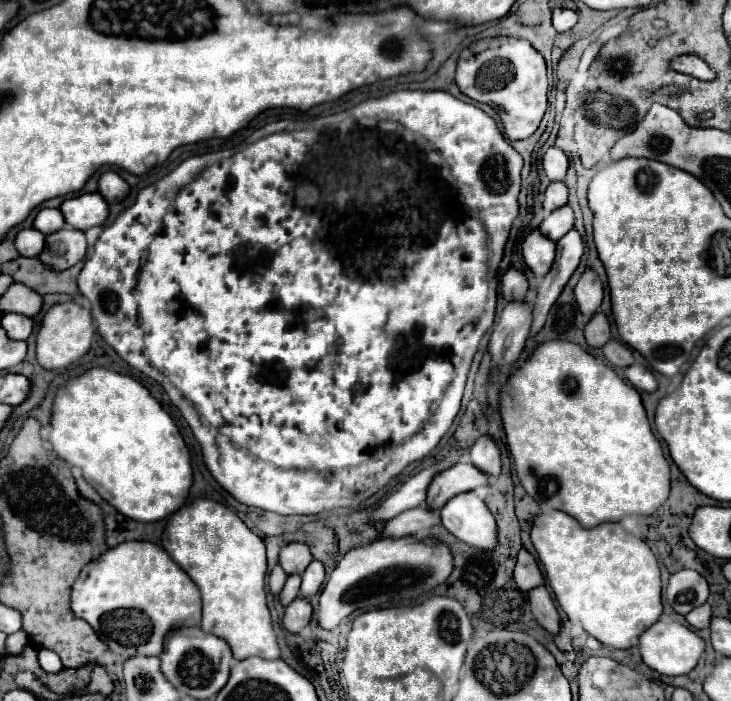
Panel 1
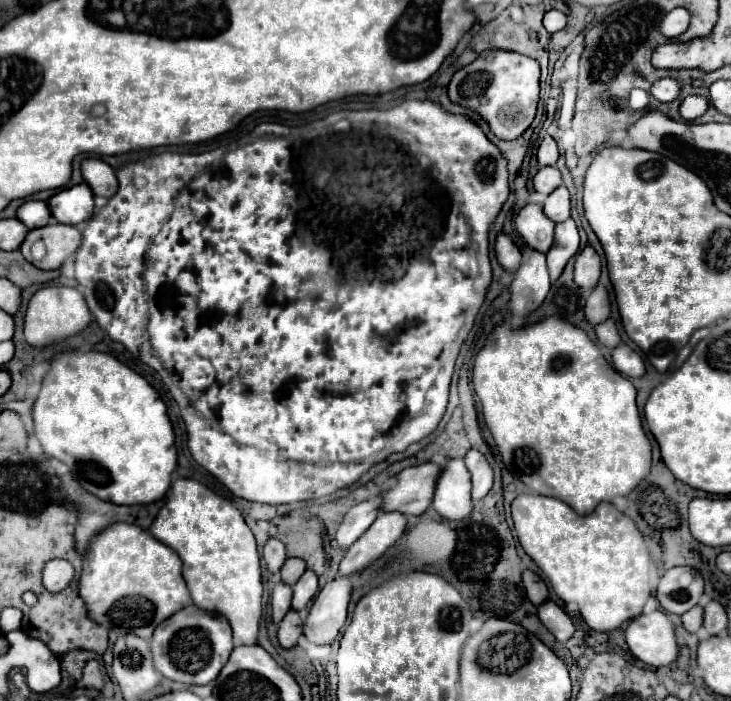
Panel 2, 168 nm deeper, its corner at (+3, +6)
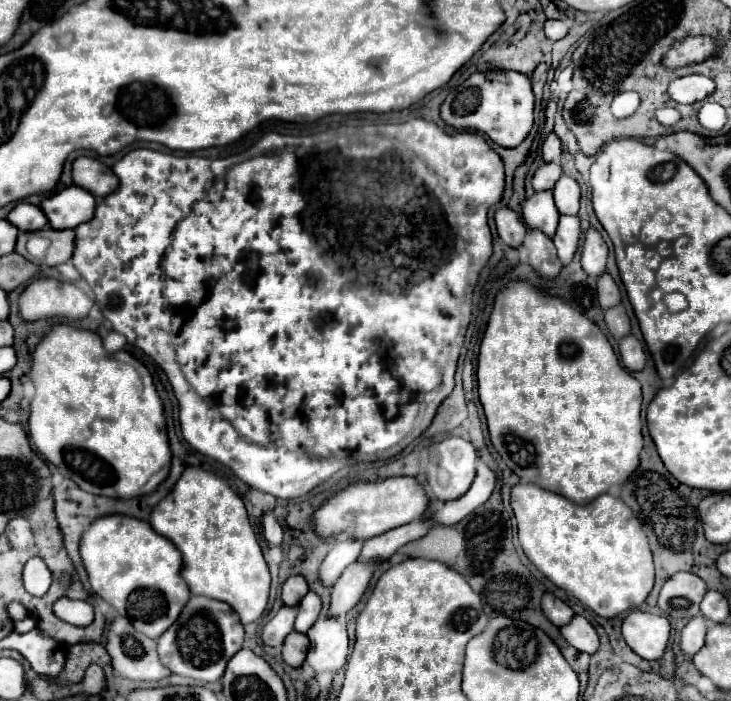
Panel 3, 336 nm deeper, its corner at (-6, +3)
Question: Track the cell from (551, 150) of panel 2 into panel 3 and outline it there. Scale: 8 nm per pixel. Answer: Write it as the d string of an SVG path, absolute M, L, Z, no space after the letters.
M550 132L542 144L542 158L544 162L546 160L560 160L560 154L562 154L562 148L560 148L560 138Z

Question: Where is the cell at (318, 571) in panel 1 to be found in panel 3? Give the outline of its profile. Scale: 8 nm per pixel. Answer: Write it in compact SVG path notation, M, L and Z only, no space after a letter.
M308 592L304 596L304 600L298 604L298 616L294 622L294 630L300 634L308 634L308 630L314 626L314 622L318 620L322 602L314 592Z

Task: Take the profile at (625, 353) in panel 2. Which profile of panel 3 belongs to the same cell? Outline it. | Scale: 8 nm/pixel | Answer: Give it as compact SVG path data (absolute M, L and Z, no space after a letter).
M632 334L624 336L618 340L618 350L620 350L620 360L622 364L636 372L636 370L642 370L644 368L644 362L646 362L646 356L644 356L644 348L640 344L640 340Z

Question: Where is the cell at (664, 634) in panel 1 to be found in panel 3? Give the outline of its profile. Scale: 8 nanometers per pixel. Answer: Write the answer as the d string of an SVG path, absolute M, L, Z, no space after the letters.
M634 610L622 622L622 636L638 656L658 660L668 644L670 622L664 616Z

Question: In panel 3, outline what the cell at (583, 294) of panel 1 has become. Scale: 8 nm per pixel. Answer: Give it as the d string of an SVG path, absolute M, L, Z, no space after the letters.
M590 226L584 234L584 246L582 246L582 268L588 276L598 278L606 270L606 258L608 258L608 246L602 240L600 232Z

